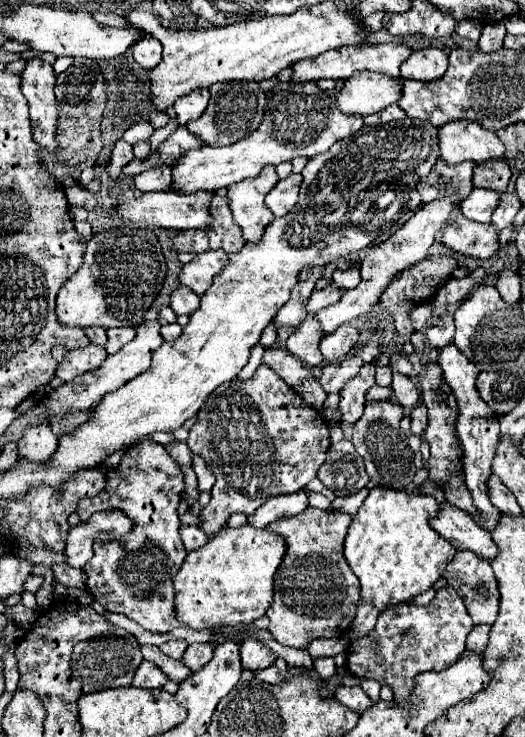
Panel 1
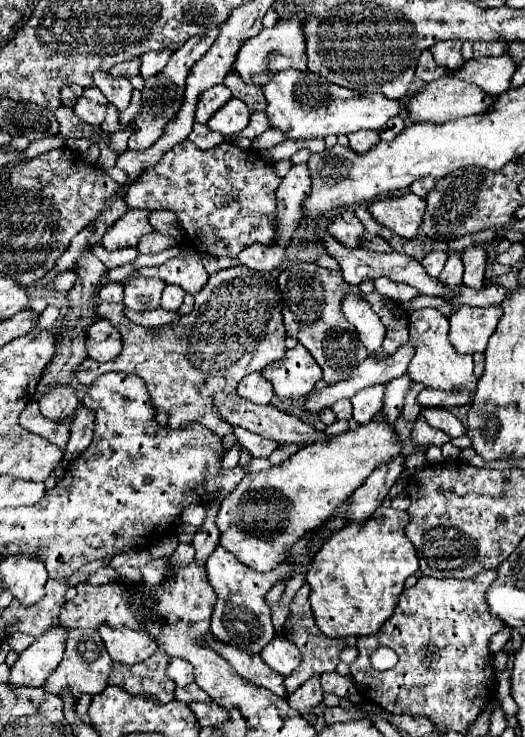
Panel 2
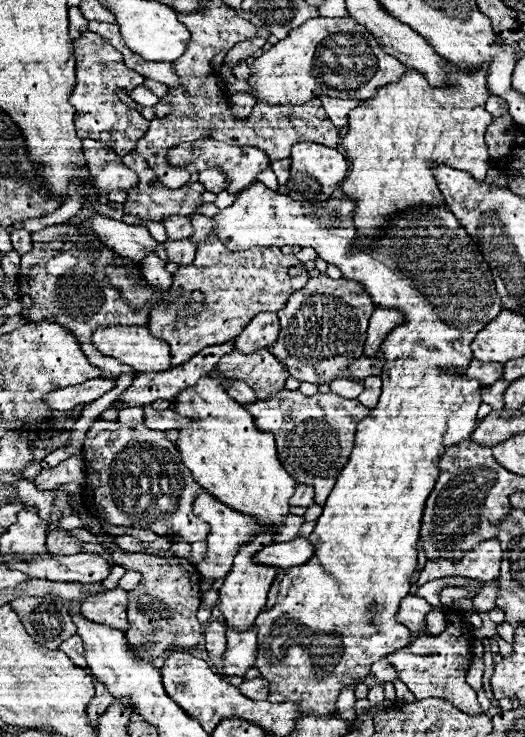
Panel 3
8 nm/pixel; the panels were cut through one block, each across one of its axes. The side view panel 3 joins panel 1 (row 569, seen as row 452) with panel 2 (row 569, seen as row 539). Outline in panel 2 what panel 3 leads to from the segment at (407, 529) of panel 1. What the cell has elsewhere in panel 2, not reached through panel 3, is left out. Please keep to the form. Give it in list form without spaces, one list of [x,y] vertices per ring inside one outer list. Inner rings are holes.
[[[380,506],[364,524],[346,524],[340,532],[334,532],[322,548],[314,554],[306,582],[310,584],[310,604],[316,618],[318,628],[330,638],[346,638],[346,636],[364,636],[376,634],[378,628],[394,614],[400,592],[404,590],[404,582],[418,570],[418,556],[414,544],[406,538],[404,526],[408,524],[408,514],[404,510],[384,508]]]

